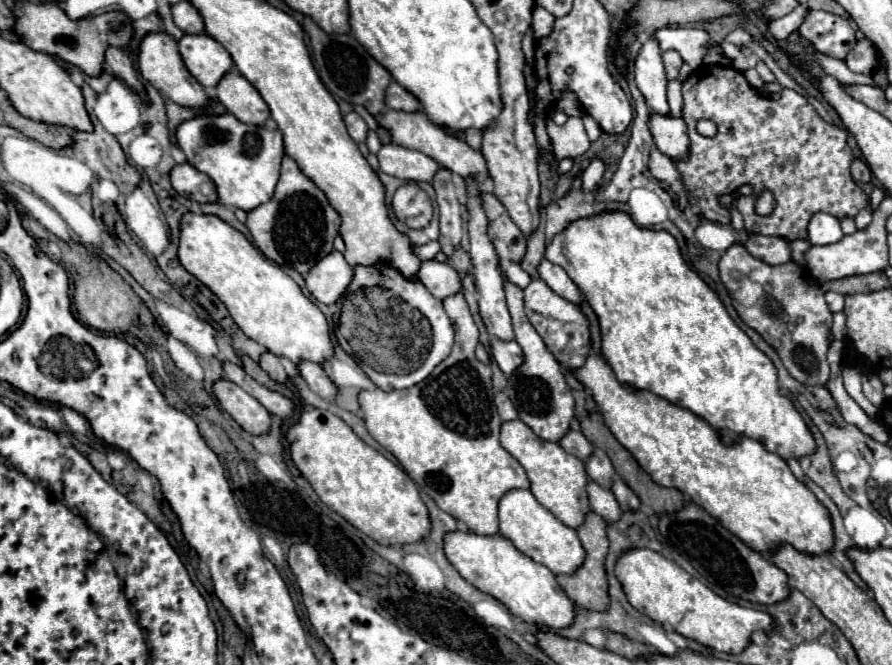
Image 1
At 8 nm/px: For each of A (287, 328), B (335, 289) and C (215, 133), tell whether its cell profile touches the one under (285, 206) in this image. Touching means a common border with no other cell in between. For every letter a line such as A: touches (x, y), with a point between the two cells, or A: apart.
A: touches (263, 253)
B: touches (317, 262)
C: touches (274, 188)

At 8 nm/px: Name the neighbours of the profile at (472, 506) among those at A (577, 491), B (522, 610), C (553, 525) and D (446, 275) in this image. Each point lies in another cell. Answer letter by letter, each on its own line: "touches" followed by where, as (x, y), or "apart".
A: touches (514, 457)
B: touches (479, 534)
C: touches (499, 501)
D: touches (452, 294)

